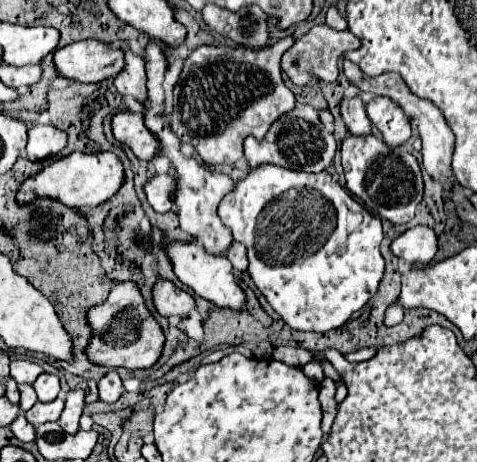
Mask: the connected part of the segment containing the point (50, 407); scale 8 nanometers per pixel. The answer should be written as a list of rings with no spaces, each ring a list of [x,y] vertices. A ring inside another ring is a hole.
[[[55,398],[53,402],[47,402],[47,404],[37,402],[31,410],[25,412],[25,416],[33,426],[39,426],[39,424],[45,424],[45,422],[59,420],[61,412],[63,412],[63,400]]]

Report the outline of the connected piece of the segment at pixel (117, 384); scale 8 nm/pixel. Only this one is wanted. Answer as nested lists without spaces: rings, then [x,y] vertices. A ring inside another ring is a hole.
[[[109,370],[101,380],[99,380],[99,398],[105,402],[117,402],[121,394],[125,392],[123,382],[115,370]]]

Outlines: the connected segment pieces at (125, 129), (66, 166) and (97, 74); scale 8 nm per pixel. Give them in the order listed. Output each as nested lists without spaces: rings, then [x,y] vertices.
[[[121,112],[113,116],[113,136],[121,144],[127,144],[139,160],[151,162],[159,154],[157,140],[153,134],[149,134],[149,128],[143,122],[143,114]]]
[[[73,152],[65,158],[47,164],[37,176],[25,180],[17,198],[21,202],[27,202],[29,198],[49,196],[57,198],[59,202],[71,208],[83,208],[83,206],[95,208],[97,204],[103,204],[105,200],[113,198],[113,194],[117,194],[119,186],[123,186],[123,178],[125,178],[123,164],[113,152],[97,152],[97,154]]]
[[[93,38],[59,48],[53,62],[61,76],[75,78],[79,82],[101,82],[117,76],[125,68],[121,48]]]

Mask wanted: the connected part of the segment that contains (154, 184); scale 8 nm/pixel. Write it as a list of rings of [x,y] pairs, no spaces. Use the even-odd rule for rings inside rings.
[[[155,174],[147,184],[145,184],[145,194],[147,194],[147,202],[153,206],[155,212],[169,212],[169,210],[177,210],[175,202],[173,202],[173,186],[177,186],[177,180],[165,174]]]

